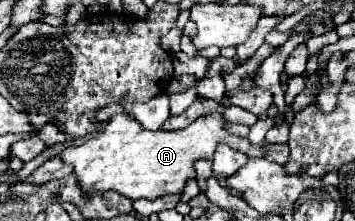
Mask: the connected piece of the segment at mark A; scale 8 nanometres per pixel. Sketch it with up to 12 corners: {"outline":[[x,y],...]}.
{"outline":[[210,113],[180,131],[114,115],[62,151],[86,193],[184,193],[194,163],[226,143],[262,145]]}

